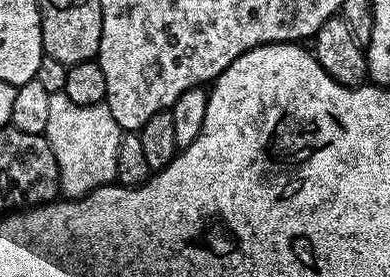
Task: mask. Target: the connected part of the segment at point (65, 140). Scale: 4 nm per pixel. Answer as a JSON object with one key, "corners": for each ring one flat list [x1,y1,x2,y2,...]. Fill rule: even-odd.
{"corners":[[63,93,51,95,44,136,55,153,59,191,64,198,84,199,95,189,108,187,116,180,116,158,123,132,104,103,75,105,75,101]]}

